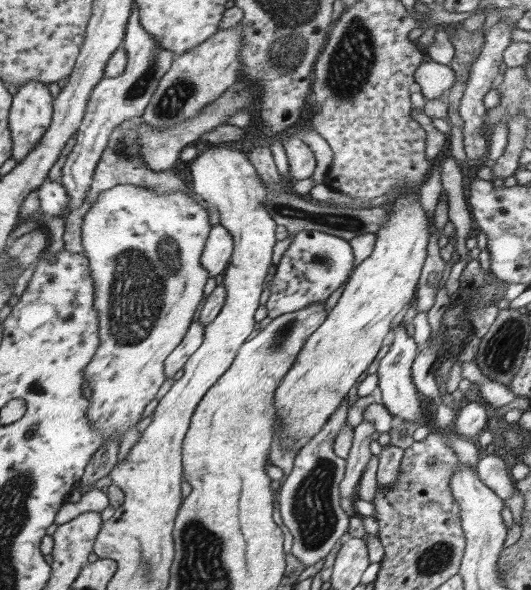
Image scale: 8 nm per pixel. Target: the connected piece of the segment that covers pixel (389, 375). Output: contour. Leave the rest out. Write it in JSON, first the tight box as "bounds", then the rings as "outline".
{"bounds":[378,324,425,423],"outline":[[[393,324],[392,330],[395,338],[390,346],[390,351],[380,362],[378,371],[378,386],[382,391],[382,401],[384,406],[395,417],[395,421],[411,421],[411,423],[421,423],[424,419],[425,409],[424,403],[419,400],[419,391],[412,380],[412,365],[417,358],[419,346],[415,344],[413,337],[410,337],[405,326],[401,324]]]}

